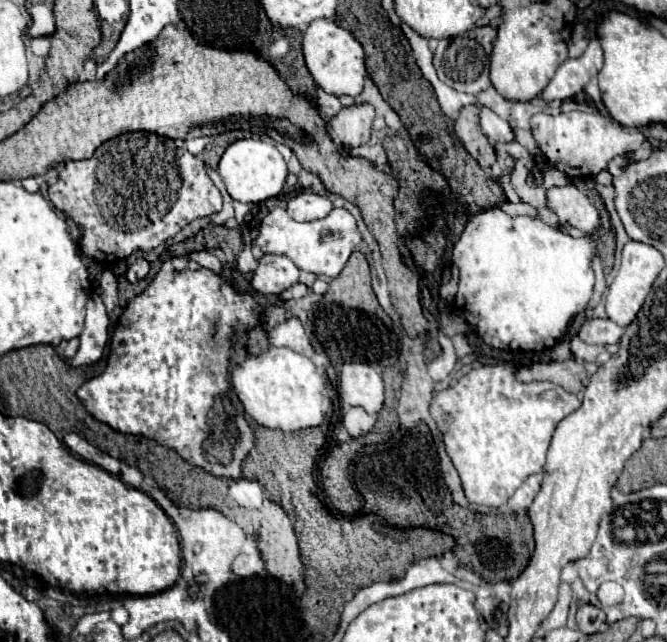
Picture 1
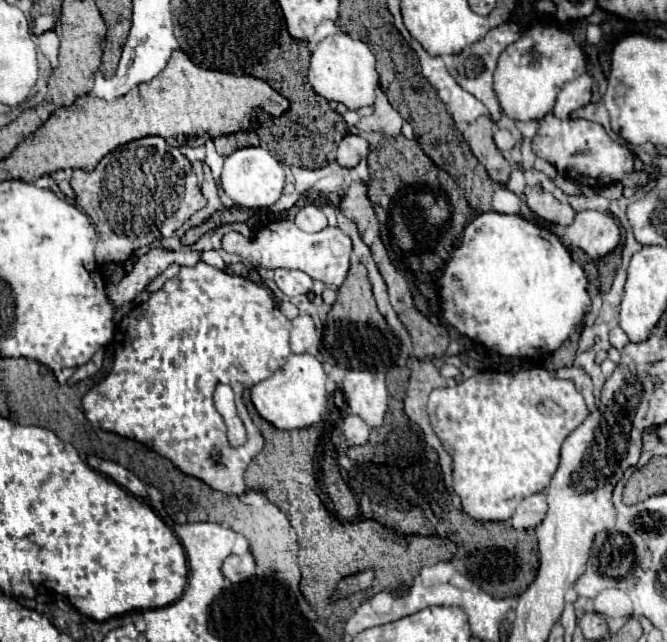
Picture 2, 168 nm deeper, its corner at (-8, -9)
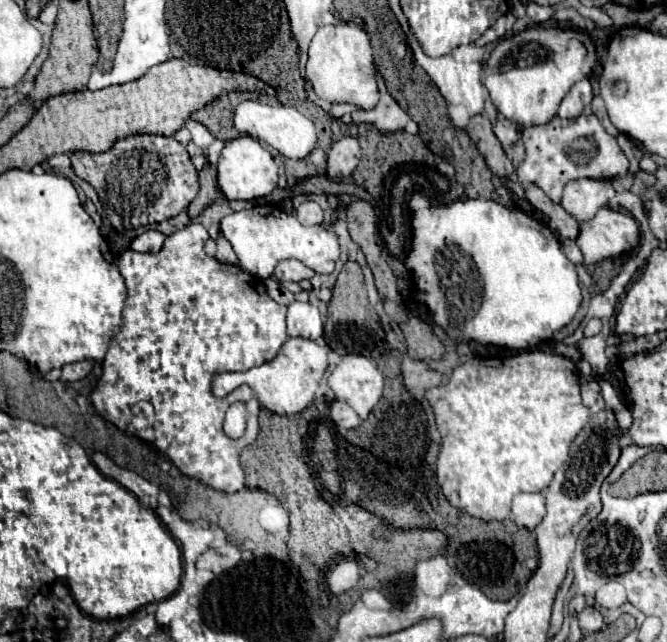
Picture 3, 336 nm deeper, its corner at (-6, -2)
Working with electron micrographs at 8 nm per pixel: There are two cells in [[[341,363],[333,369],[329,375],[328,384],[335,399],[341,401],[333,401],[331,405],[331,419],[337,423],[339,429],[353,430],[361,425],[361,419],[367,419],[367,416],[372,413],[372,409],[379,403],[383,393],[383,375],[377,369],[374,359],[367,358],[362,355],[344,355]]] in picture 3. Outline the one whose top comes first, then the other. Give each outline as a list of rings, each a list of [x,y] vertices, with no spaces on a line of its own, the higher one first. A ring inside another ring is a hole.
[[[344,355],[329,375],[328,384],[335,399],[349,404],[361,419],[367,419],[383,393],[383,375],[374,359]]]
[[[333,401],[331,405],[331,419],[337,423],[339,429],[353,430],[361,425],[361,418],[349,404],[344,401]]]

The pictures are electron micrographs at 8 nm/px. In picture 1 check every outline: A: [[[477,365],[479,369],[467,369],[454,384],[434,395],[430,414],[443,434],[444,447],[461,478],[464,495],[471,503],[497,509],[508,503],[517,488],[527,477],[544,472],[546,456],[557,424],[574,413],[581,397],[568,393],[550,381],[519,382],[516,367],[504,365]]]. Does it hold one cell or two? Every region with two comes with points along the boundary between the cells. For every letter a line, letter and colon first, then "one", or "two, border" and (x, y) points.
A: one

